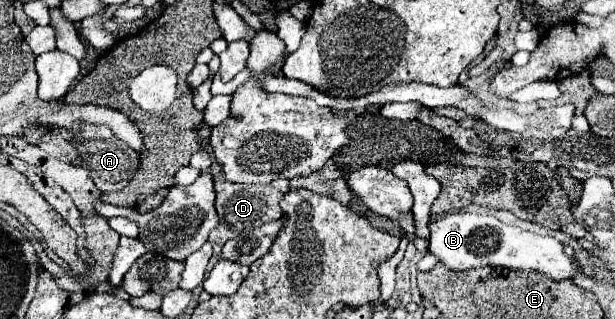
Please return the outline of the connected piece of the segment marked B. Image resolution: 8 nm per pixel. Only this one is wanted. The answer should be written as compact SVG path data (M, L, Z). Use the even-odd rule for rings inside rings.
M448 213L430 223L432 239L430 253L442 263L448 265L450 271L466 271L472 267L504 267L510 271L524 273L542 273L554 281L574 279L584 273L584 269L564 253L564 247L558 239L524 231L520 227L502 223L494 215L478 215L478 213Z

